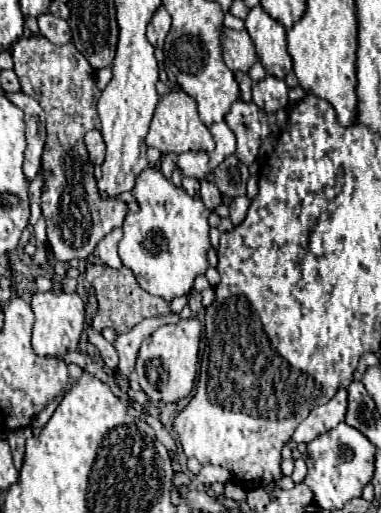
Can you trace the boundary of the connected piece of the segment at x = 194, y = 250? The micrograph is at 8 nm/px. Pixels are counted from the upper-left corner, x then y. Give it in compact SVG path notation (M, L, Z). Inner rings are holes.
M147 167L133 189L139 213L127 215L123 223L123 239L119 241L119 257L129 267L141 285L151 295L167 303L193 289L197 275L205 273L209 243L209 209L199 199L191 199L181 187L175 187L161 175L159 169Z

